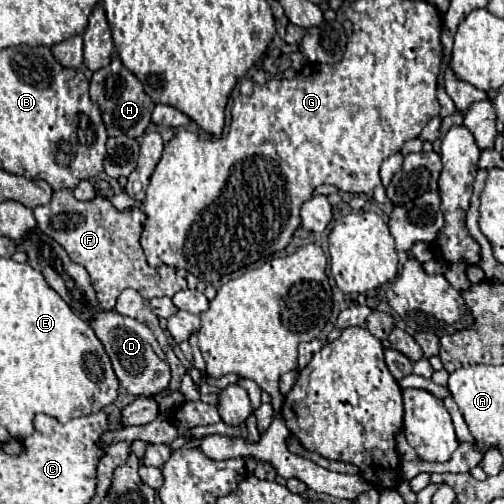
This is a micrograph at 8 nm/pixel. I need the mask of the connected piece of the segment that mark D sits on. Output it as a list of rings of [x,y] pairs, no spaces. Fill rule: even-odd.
[[[114,310],[100,312],[100,316],[92,320],[92,328],[98,340],[104,344],[120,384],[134,396],[154,396],[166,392],[170,384],[170,366],[150,328],[134,318],[120,316],[118,312],[112,314],[112,312]]]

